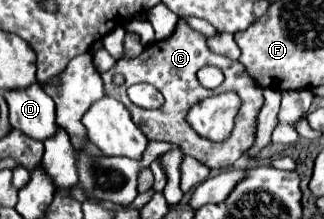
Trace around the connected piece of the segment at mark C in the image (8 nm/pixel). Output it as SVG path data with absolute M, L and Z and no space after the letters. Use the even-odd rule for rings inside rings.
M178 19L172 37L152 43L152 47L146 47L140 57L136 57L136 59L118 59L110 71L102 73L102 81L104 81L106 95L122 101L128 107L128 111L132 113L132 121L142 129L142 133L148 139L176 143L176 145L180 145L184 155L196 157L198 161L202 161L210 169L234 165L234 161L244 151L248 151L252 147L252 143L254 143L256 125L258 125L258 113L260 113L262 103L264 103L264 95L262 95L264 89L246 73L246 69L244 69L244 65L240 61L232 61L228 57L212 53L208 49L208 45L206 45L206 37L202 33L194 31L184 19ZM206 65L214 65L224 73L224 81L222 81L220 87L206 89L206 87L200 85L196 73ZM116 73L124 75L124 79L126 79L124 85L120 85L120 87L116 87L112 83L112 77ZM134 83L150 83L150 85L154 85L164 95L164 99L166 99L164 105L160 109L156 109L156 111L136 107L126 95L126 89L130 85L134 85ZM228 91L234 91L242 99L242 105L240 105L240 111L238 111L238 115L234 119L234 131L230 133L230 137L226 141L214 145L212 141L200 137L194 129L190 129L190 125L186 121L186 115L188 115L190 107L200 103L202 99L212 97L212 95L220 95L220 93L228 93Z

